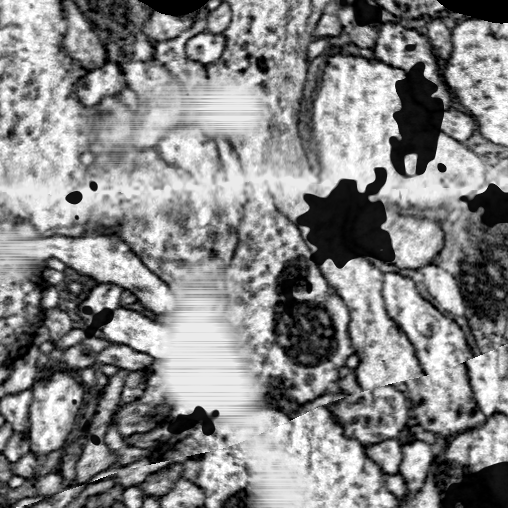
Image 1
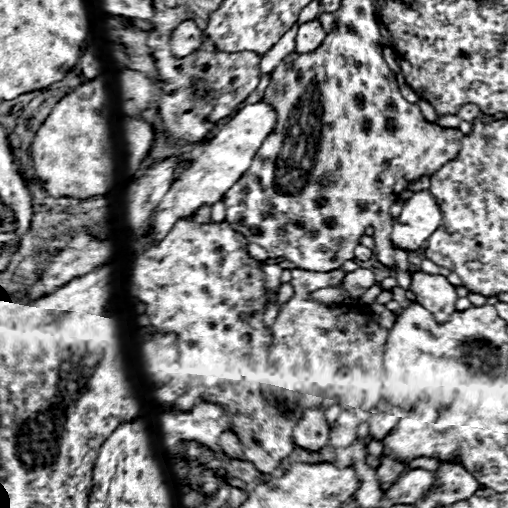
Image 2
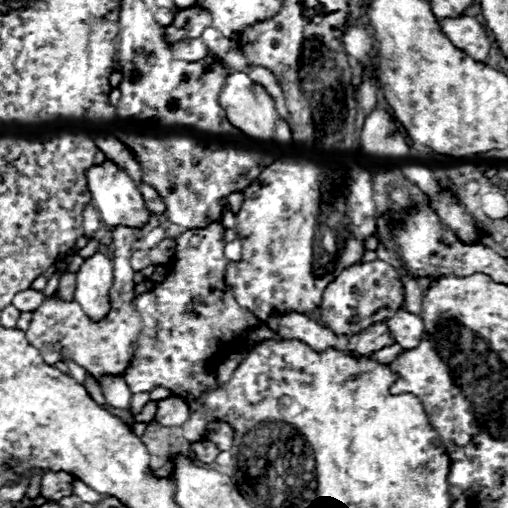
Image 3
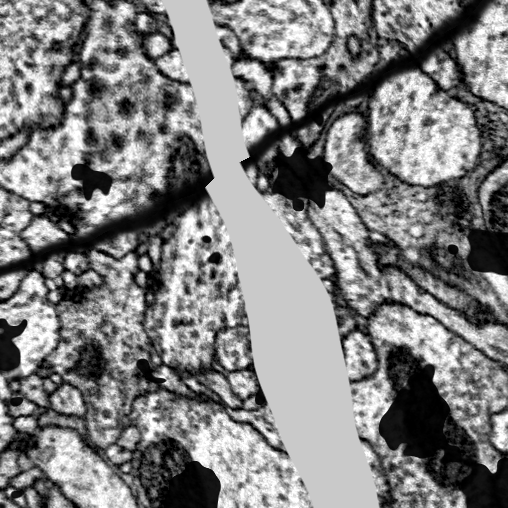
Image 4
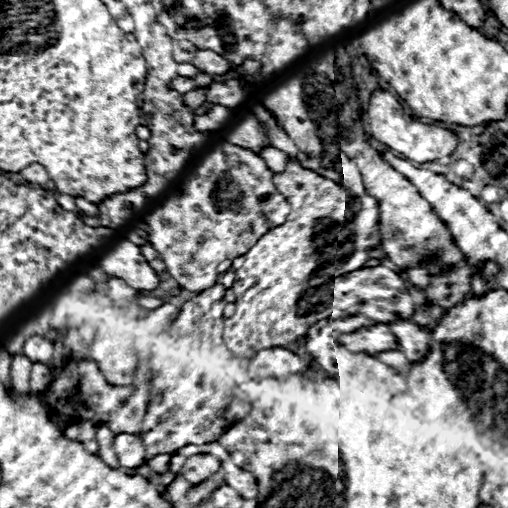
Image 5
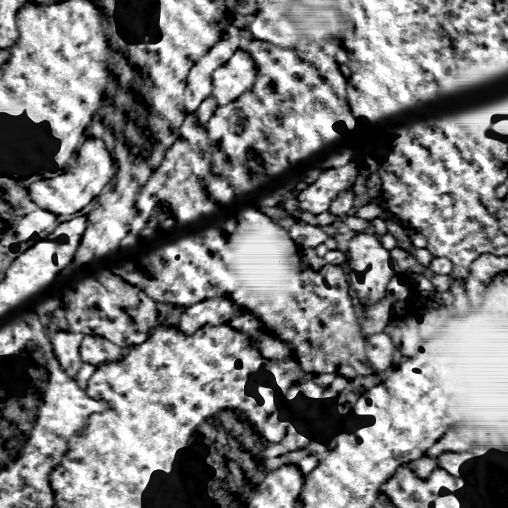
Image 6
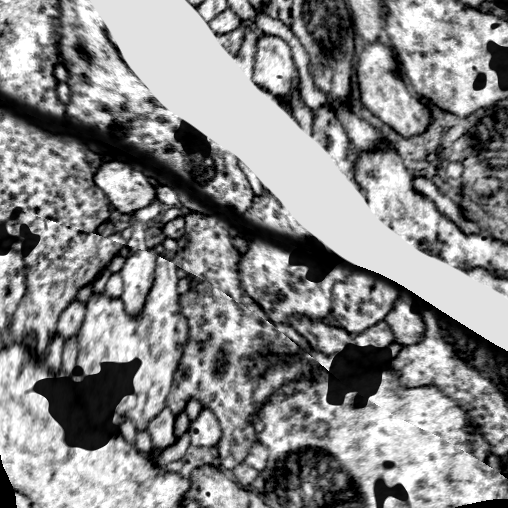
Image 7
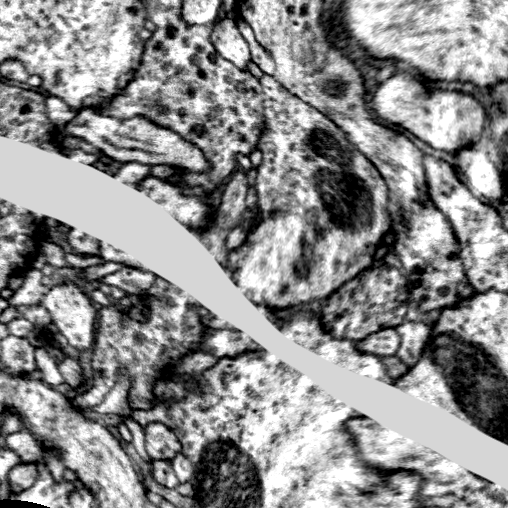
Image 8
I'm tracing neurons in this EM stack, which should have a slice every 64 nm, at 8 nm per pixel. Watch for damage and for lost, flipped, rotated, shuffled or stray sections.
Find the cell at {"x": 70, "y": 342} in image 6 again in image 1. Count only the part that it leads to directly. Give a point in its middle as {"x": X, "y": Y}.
{"x": 418, "y": 460}

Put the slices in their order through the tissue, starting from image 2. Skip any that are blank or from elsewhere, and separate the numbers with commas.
2, 4, 7, 3, 5, 6, 8, 1

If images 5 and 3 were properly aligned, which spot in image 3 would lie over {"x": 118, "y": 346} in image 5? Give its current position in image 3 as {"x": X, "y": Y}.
{"x": 99, "y": 291}

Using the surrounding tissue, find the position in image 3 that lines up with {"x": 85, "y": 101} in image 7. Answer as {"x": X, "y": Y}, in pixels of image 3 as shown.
{"x": 129, "y": 99}

